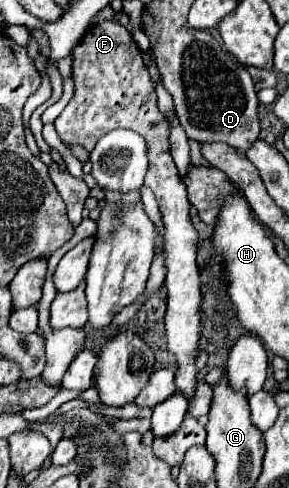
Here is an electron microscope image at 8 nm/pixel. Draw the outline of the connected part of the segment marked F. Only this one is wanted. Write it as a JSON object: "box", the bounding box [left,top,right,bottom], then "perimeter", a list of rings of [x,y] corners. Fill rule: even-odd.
{"box":[54,19,200,399],"perimeter":[[[116,19],[96,21],[72,51],[72,79],[74,97],[68,101],[64,111],[54,121],[58,135],[68,145],[82,145],[92,151],[102,135],[112,129],[132,129],[146,139],[148,145],[148,173],[144,185],[156,195],[164,227],[166,227],[166,289],[168,289],[168,311],[166,311],[166,337],[168,349],[178,359],[176,387],[188,399],[196,385],[194,359],[198,355],[198,329],[200,329],[200,272],[196,265],[196,243],[198,233],[188,215],[188,193],[186,185],[178,175],[178,169],[170,155],[170,123],[156,105],[156,93],[144,67],[142,53],[134,43],[126,27]]]}

